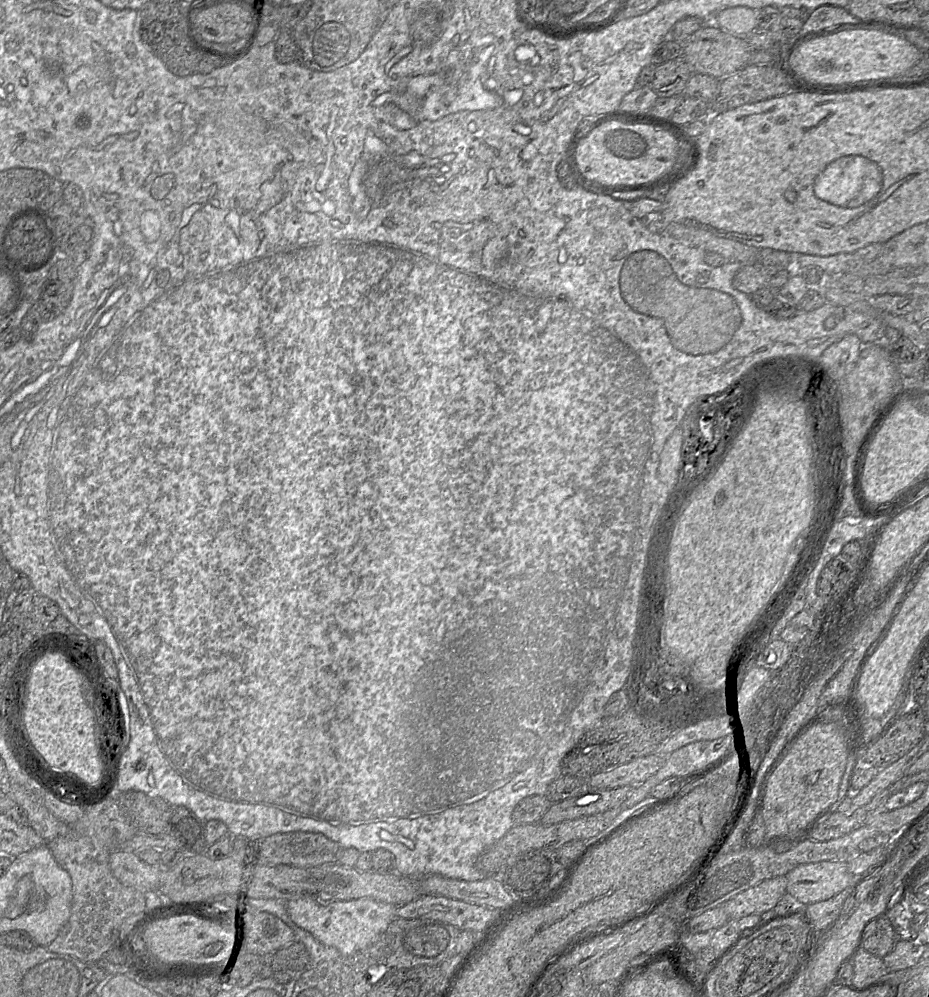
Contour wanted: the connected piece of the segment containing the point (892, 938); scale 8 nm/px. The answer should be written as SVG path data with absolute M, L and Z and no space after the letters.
M886 915L871 920L863 930L860 946L873 955L884 958L895 947L898 935Z

